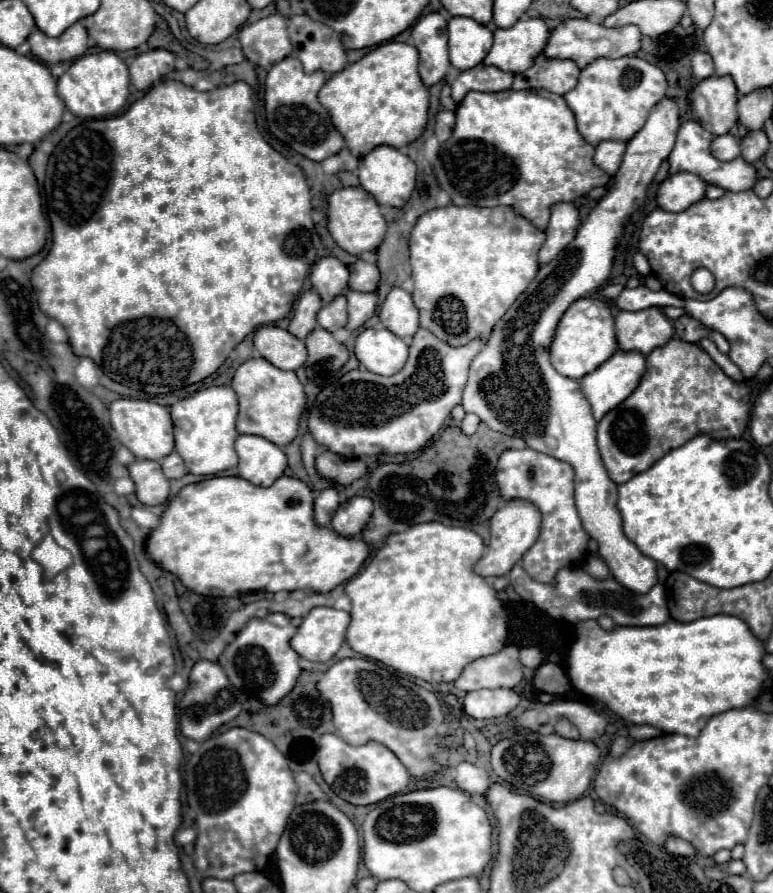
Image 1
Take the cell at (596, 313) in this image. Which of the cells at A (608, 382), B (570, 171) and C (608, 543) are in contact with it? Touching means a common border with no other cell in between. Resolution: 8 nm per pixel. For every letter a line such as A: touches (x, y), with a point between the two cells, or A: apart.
A: touches (598, 366)
B: apart
C: touches (551, 341)

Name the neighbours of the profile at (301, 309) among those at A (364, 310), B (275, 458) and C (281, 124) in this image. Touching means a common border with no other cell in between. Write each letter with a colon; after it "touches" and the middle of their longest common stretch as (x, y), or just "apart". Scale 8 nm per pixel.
A: apart
B: apart
C: apart

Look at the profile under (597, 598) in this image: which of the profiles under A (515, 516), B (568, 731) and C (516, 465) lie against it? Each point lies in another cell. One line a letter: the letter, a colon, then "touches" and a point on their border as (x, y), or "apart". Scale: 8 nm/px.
A: touches (512, 566)
B: apart
C: touches (542, 582)

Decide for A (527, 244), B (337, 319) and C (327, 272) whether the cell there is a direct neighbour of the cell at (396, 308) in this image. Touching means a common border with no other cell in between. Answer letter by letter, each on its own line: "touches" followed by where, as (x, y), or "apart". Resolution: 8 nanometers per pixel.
A: touches (417, 308)
B: apart
C: apart

